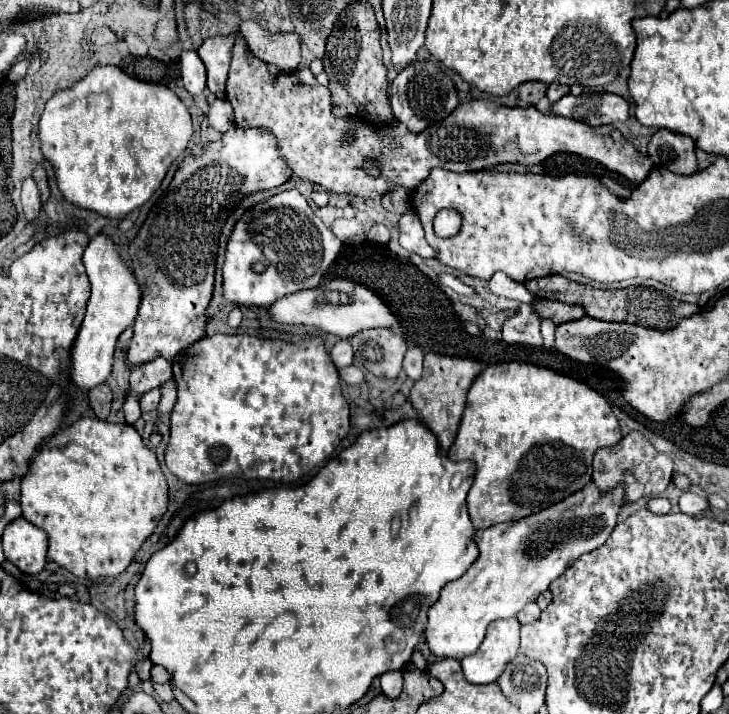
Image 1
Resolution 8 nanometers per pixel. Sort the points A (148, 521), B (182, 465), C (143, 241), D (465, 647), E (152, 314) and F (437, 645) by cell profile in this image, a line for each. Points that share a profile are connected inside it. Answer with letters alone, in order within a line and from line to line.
A
B
C E
D F

